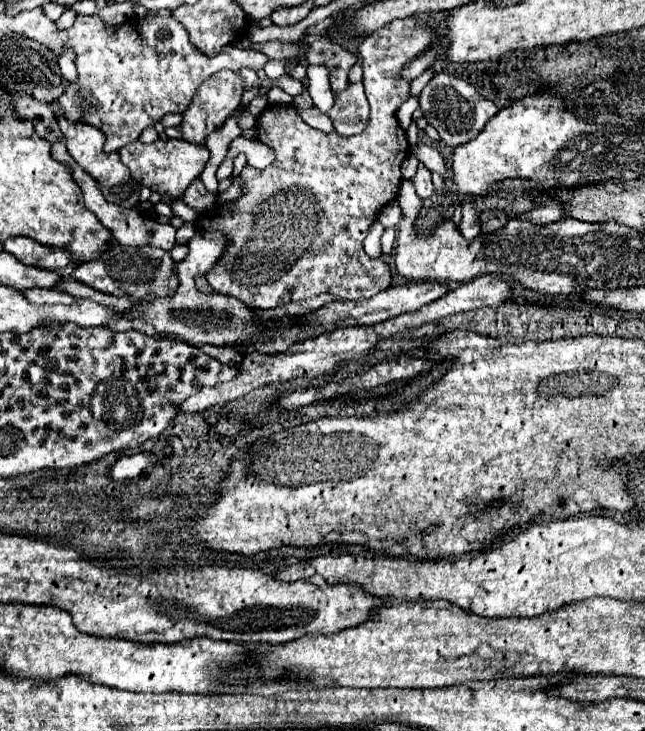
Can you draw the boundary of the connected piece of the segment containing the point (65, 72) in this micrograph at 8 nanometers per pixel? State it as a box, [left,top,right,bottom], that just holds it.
[58,49,78,83]

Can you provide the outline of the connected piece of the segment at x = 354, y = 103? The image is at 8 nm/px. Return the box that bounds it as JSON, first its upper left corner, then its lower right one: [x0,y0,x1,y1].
[328,83,368,137]

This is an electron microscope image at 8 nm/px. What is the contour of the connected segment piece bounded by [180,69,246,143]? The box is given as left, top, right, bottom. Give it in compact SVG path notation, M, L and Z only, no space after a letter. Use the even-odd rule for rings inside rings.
M230 69L218 71L210 79L206 79L206 83L202 83L196 97L192 99L190 107L182 113L182 125L180 125L182 127L182 139L186 139L190 143L204 143L206 135L216 131L216 127L222 125L238 109L244 91L246 89L244 89L242 77Z

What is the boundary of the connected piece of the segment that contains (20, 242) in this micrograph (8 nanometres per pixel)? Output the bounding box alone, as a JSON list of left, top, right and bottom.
[4,237,70,271]

